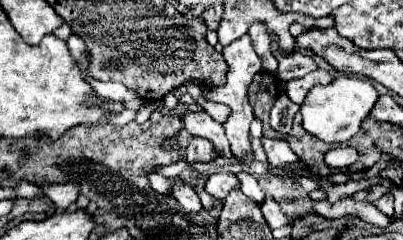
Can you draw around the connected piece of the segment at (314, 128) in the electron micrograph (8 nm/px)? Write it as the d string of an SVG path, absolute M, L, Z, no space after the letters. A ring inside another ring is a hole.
M339 76L331 84L315 86L307 94L305 102L301 104L303 128L309 134L313 134L319 140L329 142L329 144L347 142L351 136L357 134L359 124L363 122L363 118L369 116L369 112L373 110L377 100L379 100L379 94L369 80L359 78L359 76Z

